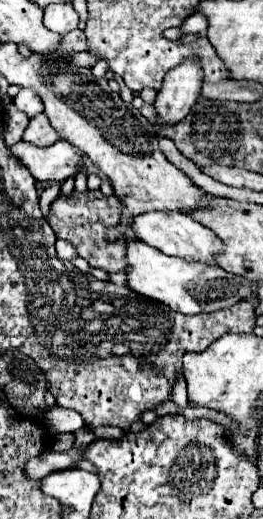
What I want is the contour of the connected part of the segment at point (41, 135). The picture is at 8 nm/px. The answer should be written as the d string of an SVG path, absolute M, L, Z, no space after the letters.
M41 113L29 121L29 125L23 133L23 141L37 145L37 147L47 147L47 145L53 145L55 141L59 141L59 135L55 133L55 129L51 129L47 115Z

